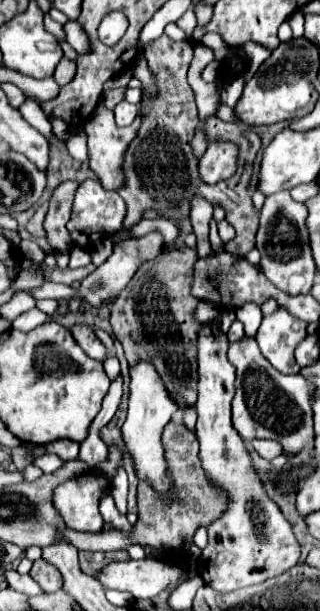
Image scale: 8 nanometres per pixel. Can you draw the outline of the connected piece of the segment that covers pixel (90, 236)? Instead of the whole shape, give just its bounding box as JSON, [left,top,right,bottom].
[68,179,126,247]

